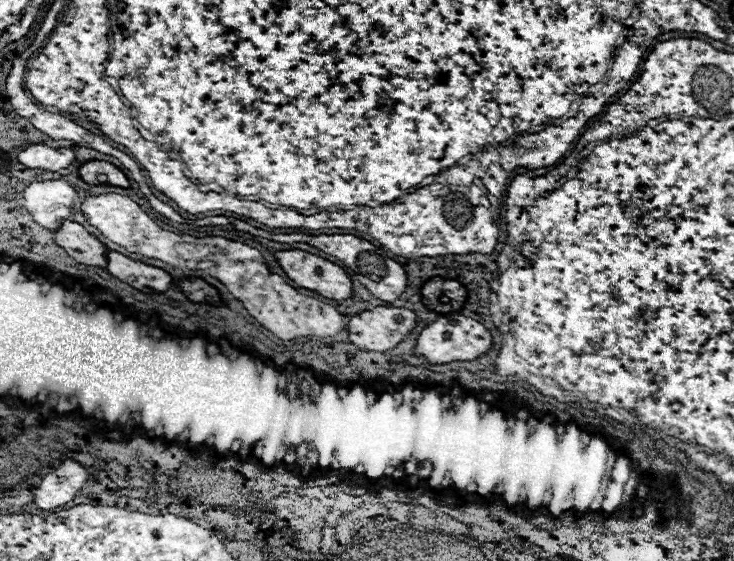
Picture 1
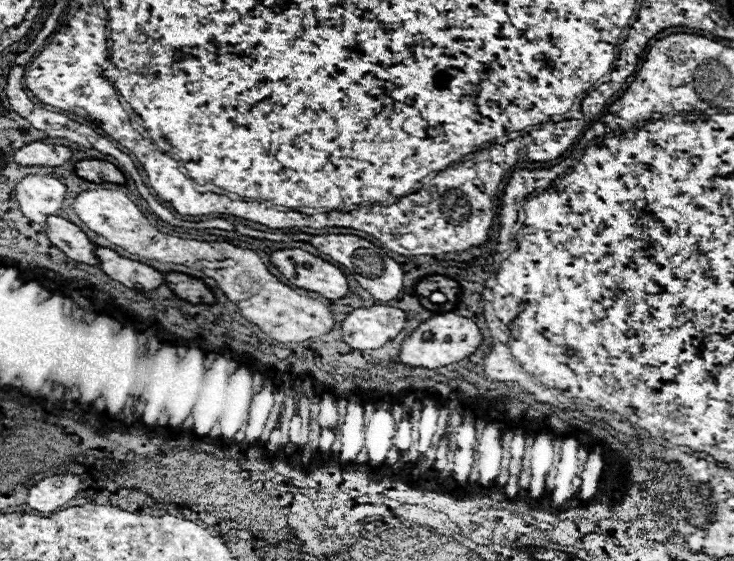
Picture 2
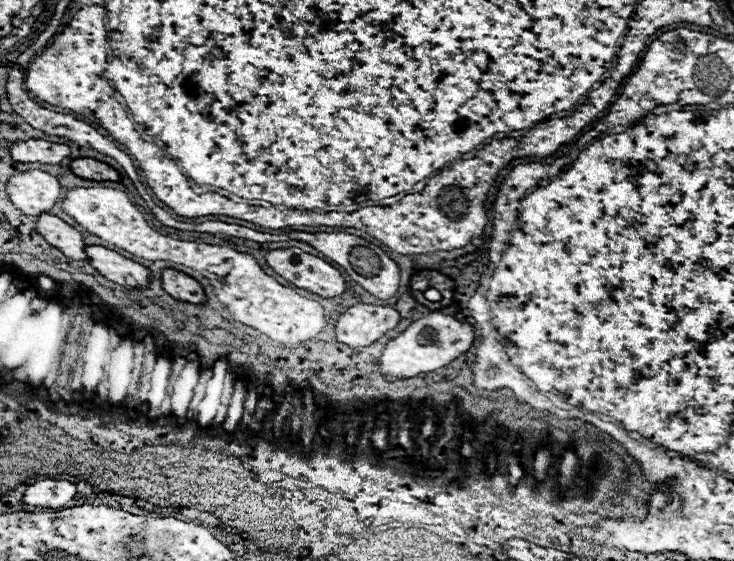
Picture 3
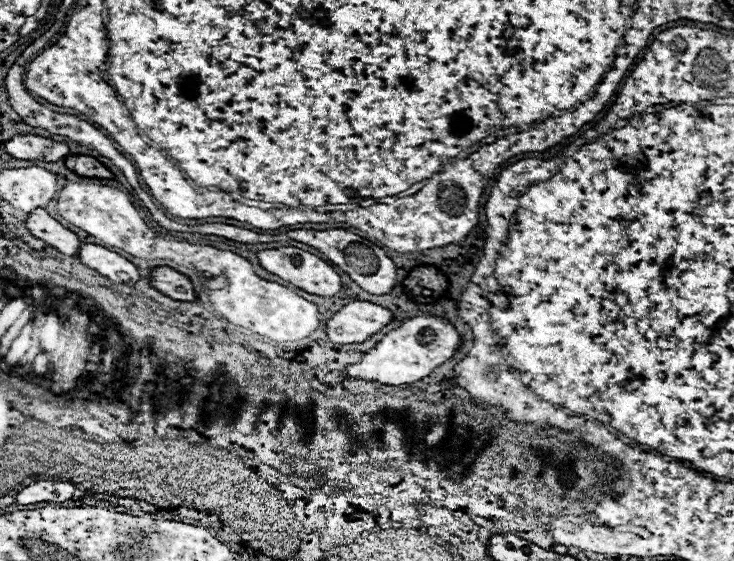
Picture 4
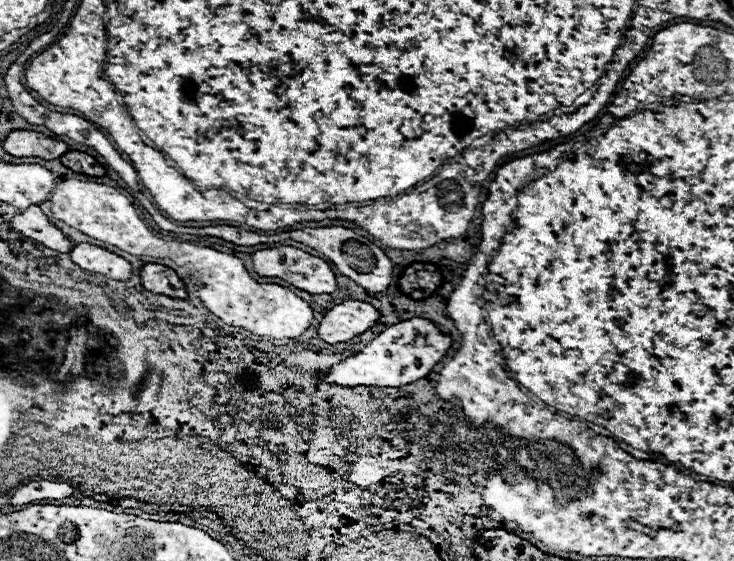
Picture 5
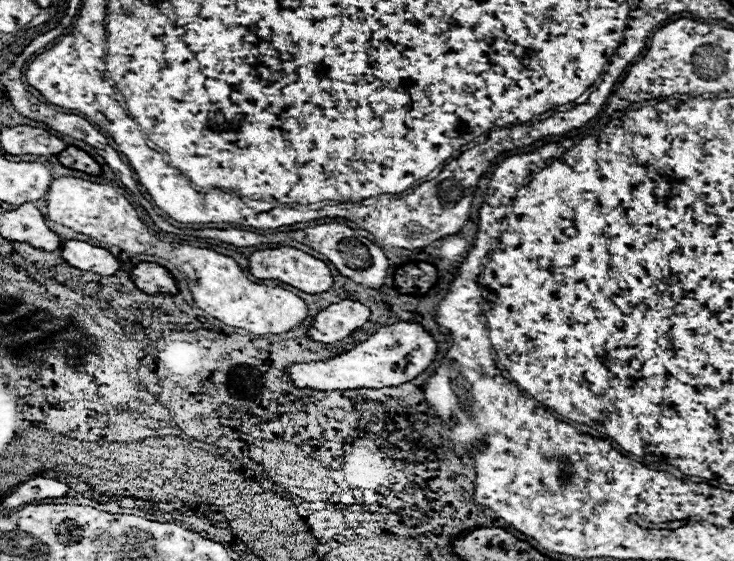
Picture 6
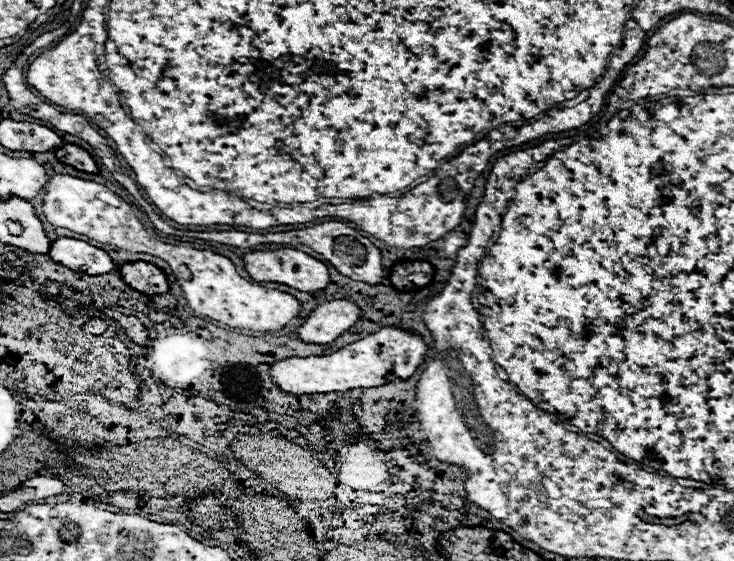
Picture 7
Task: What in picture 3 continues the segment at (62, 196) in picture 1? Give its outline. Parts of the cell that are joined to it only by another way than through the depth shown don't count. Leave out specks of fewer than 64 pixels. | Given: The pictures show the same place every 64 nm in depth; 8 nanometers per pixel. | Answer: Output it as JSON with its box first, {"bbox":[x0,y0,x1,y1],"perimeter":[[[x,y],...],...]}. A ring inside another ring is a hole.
{"bbox":[6,170,62,218],"perimeter":[[[40,170],[12,176],[6,184],[6,190],[8,200],[12,200],[20,212],[32,218],[38,218],[42,212],[50,212],[62,194],[60,182],[48,172]]]}

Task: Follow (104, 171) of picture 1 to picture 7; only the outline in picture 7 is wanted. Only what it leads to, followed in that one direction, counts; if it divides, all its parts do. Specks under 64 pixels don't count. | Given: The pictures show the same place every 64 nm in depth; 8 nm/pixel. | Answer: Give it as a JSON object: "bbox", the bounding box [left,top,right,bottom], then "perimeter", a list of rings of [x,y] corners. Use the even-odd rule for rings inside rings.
{"bbox":[56,144,98,174],"perimeter":[[[64,144],[60,150],[56,150],[56,158],[62,164],[68,164],[68,166],[72,166],[76,170],[82,170],[82,172],[88,172],[88,174],[96,174],[98,172],[98,166],[96,166],[94,158],[80,146]]]}

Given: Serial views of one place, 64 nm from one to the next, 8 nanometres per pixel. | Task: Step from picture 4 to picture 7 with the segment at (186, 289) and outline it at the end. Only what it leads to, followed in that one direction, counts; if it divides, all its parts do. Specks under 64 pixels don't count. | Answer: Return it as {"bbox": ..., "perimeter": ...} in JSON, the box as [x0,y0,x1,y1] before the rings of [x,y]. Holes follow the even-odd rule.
{"bbox":[120,262,170,296],"perimeter":[[[130,262],[130,264],[124,264],[120,274],[122,274],[122,278],[134,290],[138,290],[142,294],[148,294],[148,296],[152,296],[152,294],[164,294],[164,292],[170,290],[166,272],[160,270],[154,264],[148,264],[148,262]]]}

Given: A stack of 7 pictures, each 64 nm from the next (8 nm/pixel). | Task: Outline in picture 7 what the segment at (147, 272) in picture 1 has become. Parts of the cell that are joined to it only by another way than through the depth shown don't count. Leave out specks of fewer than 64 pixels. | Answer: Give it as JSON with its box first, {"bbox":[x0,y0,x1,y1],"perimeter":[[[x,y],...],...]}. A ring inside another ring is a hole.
{"bbox":[48,238,116,276],"perimeter":[[[74,238],[54,240],[48,256],[74,272],[84,272],[90,276],[102,276],[116,268],[106,250]]]}

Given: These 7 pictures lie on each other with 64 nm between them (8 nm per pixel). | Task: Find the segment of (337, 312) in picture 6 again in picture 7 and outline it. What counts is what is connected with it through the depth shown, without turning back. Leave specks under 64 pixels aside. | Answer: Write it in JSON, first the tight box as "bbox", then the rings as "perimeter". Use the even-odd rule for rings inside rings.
{"bbox":[298,300,362,344],"perimeter":[[[348,300],[320,304],[298,328],[298,338],[306,344],[330,344],[348,332],[362,316],[362,310]]]}

